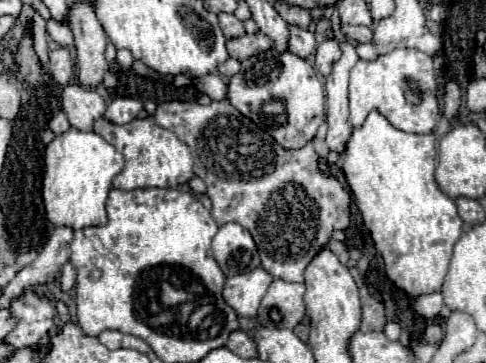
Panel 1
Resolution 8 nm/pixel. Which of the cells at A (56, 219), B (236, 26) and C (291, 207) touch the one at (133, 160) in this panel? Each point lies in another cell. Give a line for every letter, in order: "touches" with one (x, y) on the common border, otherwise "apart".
A: touches (116, 149)
B: apart
C: touches (177, 138)

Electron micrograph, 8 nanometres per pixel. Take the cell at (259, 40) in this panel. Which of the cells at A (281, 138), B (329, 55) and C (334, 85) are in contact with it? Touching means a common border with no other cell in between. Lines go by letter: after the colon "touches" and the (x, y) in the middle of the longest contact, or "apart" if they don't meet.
A: touches (257, 54)
B: apart
C: apart

